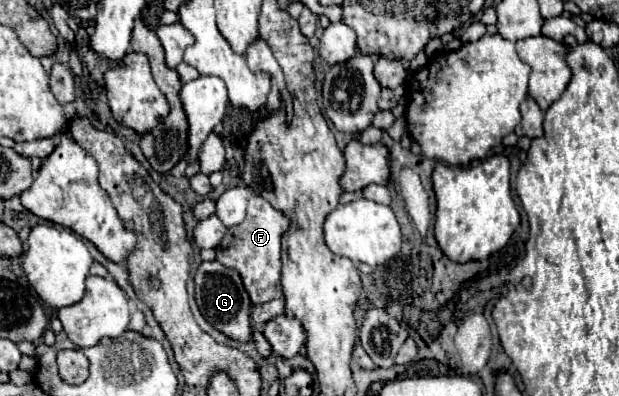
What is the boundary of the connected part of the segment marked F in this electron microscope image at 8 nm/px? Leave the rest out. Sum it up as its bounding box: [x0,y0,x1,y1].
[216,193,290,305]

